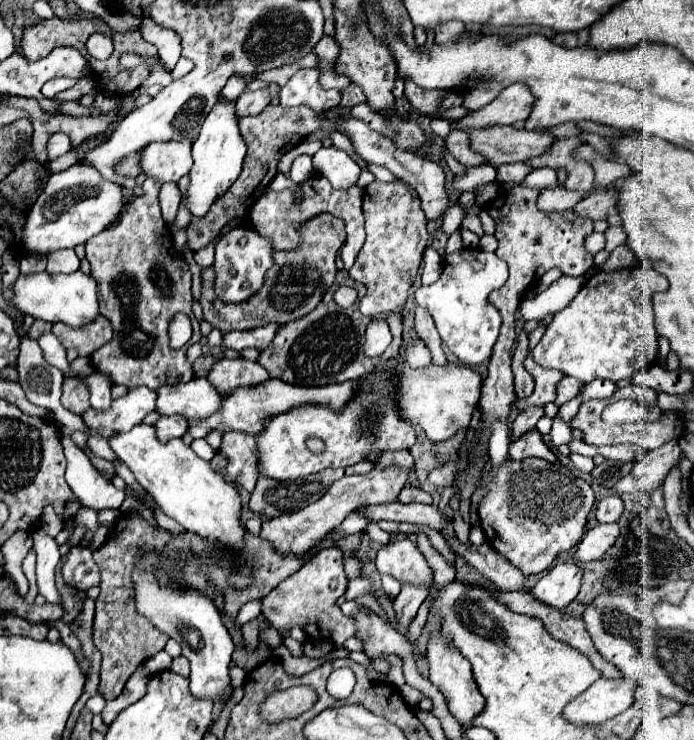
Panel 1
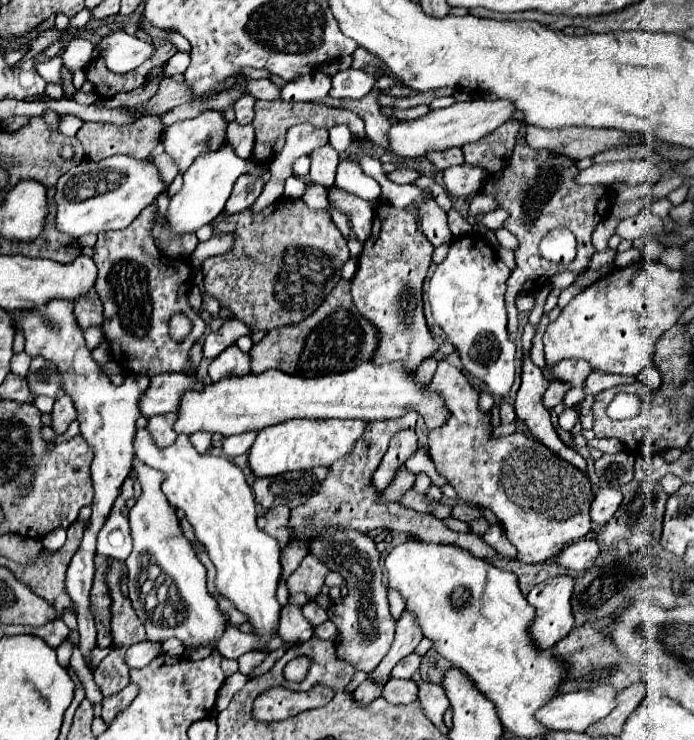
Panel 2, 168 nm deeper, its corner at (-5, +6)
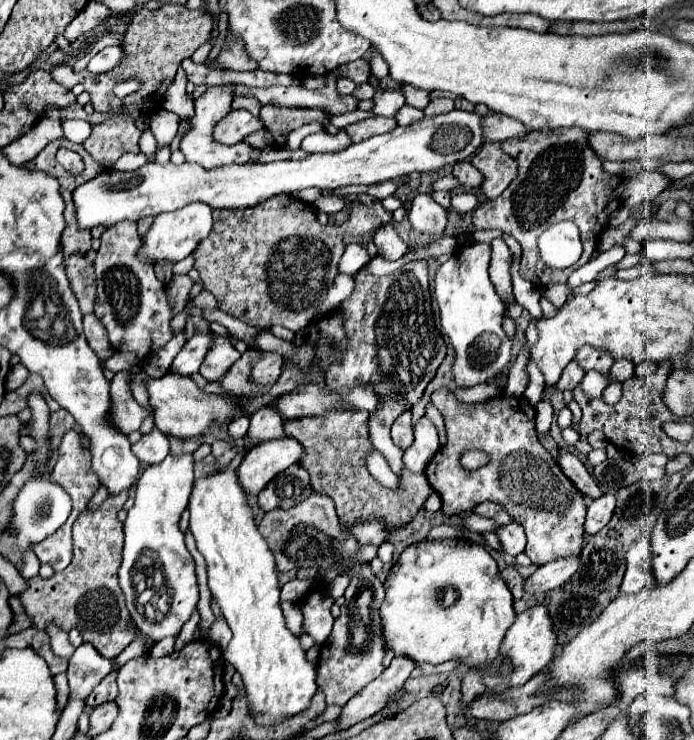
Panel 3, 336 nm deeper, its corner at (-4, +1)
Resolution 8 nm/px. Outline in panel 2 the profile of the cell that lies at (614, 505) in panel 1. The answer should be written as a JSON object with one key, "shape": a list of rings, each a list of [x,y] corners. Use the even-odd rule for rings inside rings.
{"shape":[[[599,488],[595,500],[591,504],[591,520],[597,524],[605,524],[617,512],[623,496],[617,488]]]}

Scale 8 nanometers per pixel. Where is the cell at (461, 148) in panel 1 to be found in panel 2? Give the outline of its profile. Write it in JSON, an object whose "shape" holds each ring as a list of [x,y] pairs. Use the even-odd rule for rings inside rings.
{"shape":[[[507,120],[503,126],[487,134],[477,142],[469,142],[463,146],[463,158],[467,164],[481,164],[487,172],[503,170],[513,154],[515,138],[519,130],[517,120]]]}

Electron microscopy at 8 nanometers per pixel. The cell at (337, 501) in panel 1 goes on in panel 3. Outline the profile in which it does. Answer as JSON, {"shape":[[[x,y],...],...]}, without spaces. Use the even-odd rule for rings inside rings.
{"shape":[[[410,409],[404,411],[392,425],[392,441],[400,447],[400,449],[408,449],[414,441],[414,435],[412,435],[412,423],[410,423]]]}

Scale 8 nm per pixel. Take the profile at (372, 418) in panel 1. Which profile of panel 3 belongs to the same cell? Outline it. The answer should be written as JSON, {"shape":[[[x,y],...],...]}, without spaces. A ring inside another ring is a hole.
{"shape":[[[272,439],[258,447],[252,447],[238,467],[238,485],[248,495],[258,495],[266,483],[284,471],[286,467],[298,463],[302,457],[302,445],[296,439]]]}

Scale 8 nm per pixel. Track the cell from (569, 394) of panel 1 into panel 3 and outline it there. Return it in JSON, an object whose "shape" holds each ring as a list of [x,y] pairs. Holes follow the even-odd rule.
{"shape":[[[618,359],[610,369],[612,381],[626,381],[634,375],[634,363],[630,359]]]}

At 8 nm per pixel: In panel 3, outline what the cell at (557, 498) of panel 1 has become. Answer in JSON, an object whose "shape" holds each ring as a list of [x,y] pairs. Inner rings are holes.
{"shape":[[[438,389],[432,395],[432,405],[442,413],[446,423],[446,445],[438,449],[438,453],[430,459],[424,473],[428,477],[428,483],[436,493],[442,497],[442,515],[460,515],[472,511],[476,505],[484,501],[500,503],[508,515],[524,525],[528,543],[526,543],[526,555],[532,559],[534,565],[546,565],[560,557],[578,557],[582,551],[582,537],[584,537],[584,515],[586,515],[586,501],[576,491],[576,487],[570,483],[570,479],[562,473],[558,463],[552,459],[552,455],[540,445],[536,429],[534,429],[534,417],[536,411],[528,403],[524,395],[520,397],[508,397],[498,395],[494,399],[488,399],[484,403],[468,405],[460,403],[448,389]],[[466,449],[480,449],[490,455],[490,463],[472,471],[466,471],[460,465],[460,453]]]}

